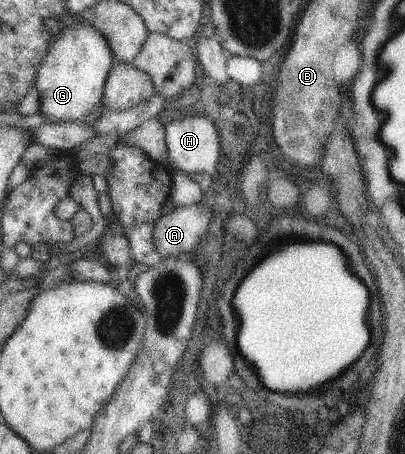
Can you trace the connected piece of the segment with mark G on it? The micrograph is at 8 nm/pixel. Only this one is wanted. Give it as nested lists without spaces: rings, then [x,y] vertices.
[[[69,22],[52,41],[36,73],[35,91],[40,103],[39,114],[52,124],[83,121],[99,108],[104,83],[112,68],[113,54],[109,43],[91,25],[70,25]]]

